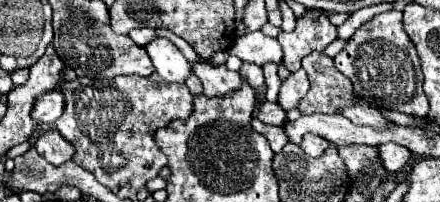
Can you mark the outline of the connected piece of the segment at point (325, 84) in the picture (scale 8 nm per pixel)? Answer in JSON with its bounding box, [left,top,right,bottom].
[298,52,358,114]

